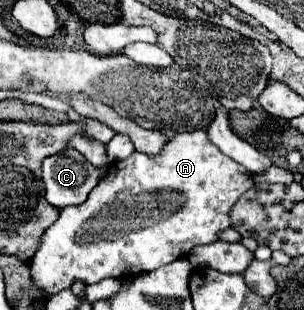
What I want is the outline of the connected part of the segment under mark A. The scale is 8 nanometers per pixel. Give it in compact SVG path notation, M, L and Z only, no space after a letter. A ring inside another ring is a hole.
M194 130L194 132L184 132L184 134L176 134L166 146L164 150L158 154L158 156L146 156L142 152L134 152L130 158L126 160L120 160L120 162L114 162L110 164L106 176L100 180L98 188L94 188L88 196L88 200L84 204L78 204L78 206L66 206L60 210L60 218L42 234L40 238L40 246L34 254L34 258L28 262L30 266L30 274L32 274L32 284L36 290L42 290L46 294L58 294L60 290L64 288L70 288L74 282L82 282L82 284L96 284L104 278L134 278L142 272L150 272L150 270L156 270L168 262L174 262L178 258L186 258L190 254L190 250L194 246L200 246L200 244L210 244L210 242L216 242L218 240L218 232L220 230L226 230L230 228L230 210L232 206L238 202L238 198L250 190L254 186L252 182L252 176L246 172L246 168L242 168L238 162L234 162L232 158L228 158L226 154L222 154L206 136L204 130Z

